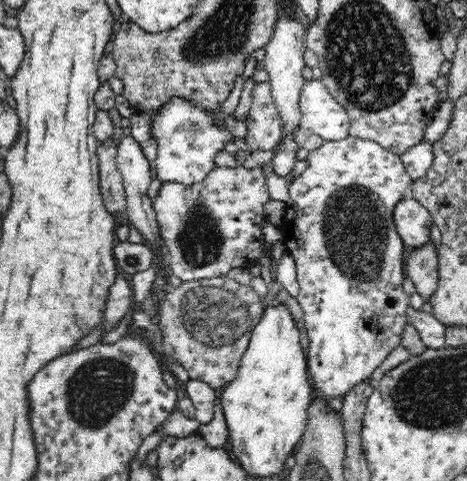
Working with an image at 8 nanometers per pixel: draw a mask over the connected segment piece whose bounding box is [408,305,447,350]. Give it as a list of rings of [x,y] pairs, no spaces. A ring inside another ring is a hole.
[[[408,306],[408,322],[412,323],[422,341],[427,348],[434,350],[447,347],[446,345],[446,328],[444,323],[440,322],[440,319],[434,317],[433,313],[426,313],[424,311],[418,311]]]

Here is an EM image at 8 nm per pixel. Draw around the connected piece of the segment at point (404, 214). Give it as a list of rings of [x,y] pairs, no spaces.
[[[409,195],[398,202],[394,219],[408,250],[422,249],[431,242],[433,219],[430,212]]]

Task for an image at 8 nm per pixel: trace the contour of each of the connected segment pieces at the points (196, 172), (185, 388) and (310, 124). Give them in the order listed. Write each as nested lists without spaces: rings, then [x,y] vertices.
[[[176,95],[169,98],[159,109],[150,112],[151,123],[150,132],[152,138],[157,142],[157,158],[152,167],[154,174],[162,181],[174,181],[184,184],[192,184],[204,180],[204,177],[216,168],[216,156],[226,148],[230,142],[238,140],[246,141],[248,136],[248,119],[236,117],[236,112],[229,114],[219,123],[216,121],[216,115],[220,112],[222,104],[217,109],[204,109],[200,107],[194,99],[188,99],[184,95]]]
[[[189,379],[182,387],[182,395],[190,399],[196,406],[196,420],[200,424],[208,424],[214,414],[216,404],[216,391],[208,383]]]
[[[321,79],[305,80],[300,92],[301,128],[318,134],[327,141],[340,141],[349,136],[348,111],[330,94]]]

